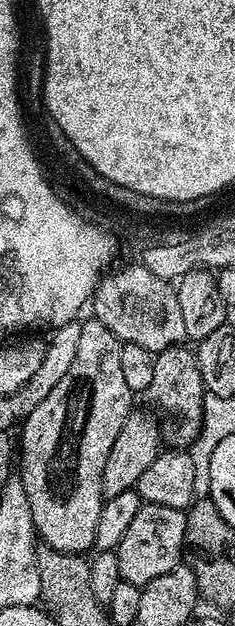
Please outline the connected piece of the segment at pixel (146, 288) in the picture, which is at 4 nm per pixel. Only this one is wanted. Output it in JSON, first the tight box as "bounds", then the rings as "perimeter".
{"bounds":[90,262,187,353],"perimeter":[[[135,262],[118,270],[111,269],[105,273],[95,288],[90,302],[93,317],[111,330],[112,334],[122,343],[143,346],[152,353],[162,352],[173,344],[183,343],[187,337],[184,320],[181,317],[180,300],[173,283],[152,275],[143,264]]]}

